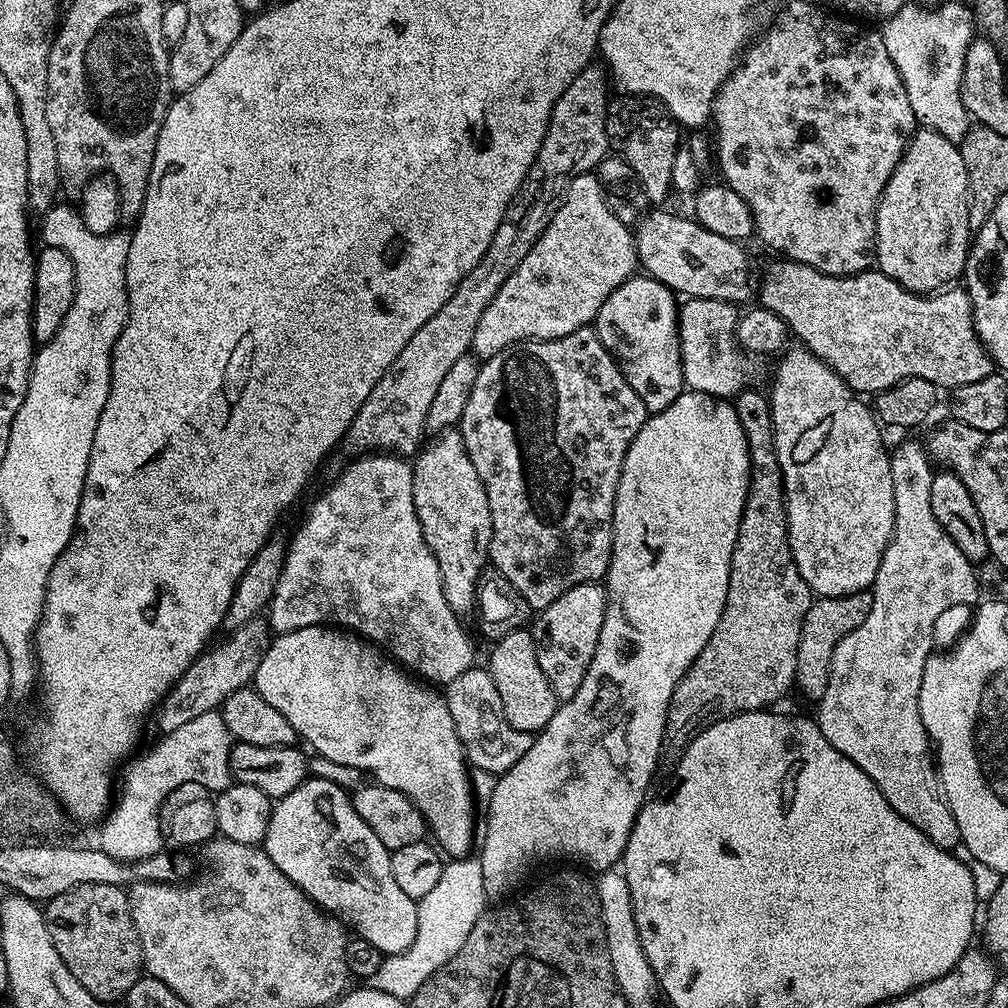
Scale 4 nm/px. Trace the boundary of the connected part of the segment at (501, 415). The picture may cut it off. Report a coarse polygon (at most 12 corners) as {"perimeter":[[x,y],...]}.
{"perimeter":[[592,326],[481,363],[458,431],[534,610],[607,577],[649,415]]}

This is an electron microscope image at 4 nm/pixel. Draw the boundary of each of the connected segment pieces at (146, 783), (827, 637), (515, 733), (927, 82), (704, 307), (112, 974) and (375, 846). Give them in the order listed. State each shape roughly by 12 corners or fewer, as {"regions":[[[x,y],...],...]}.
{"regions":[[[219,711],[199,714],[123,769],[99,825],[110,858],[165,847],[162,802],[182,782],[234,783]],[[872,593],[813,599],[795,687],[819,702],[834,650],[870,614]],[[487,667],[446,685],[473,769],[510,770],[533,733],[506,722]],[[905,2],[879,29],[917,125],[963,140],[974,12]],[[679,305],[684,383],[735,398],[745,391],[737,305]],[[79,884],[43,905],[94,998],[123,1001],[144,955],[129,893]],[[309,778],[262,847],[319,908],[396,956],[417,901],[351,795]]]}

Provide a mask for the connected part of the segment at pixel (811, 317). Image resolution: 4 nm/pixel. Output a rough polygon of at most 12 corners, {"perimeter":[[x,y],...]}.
{"perimeter":[[781,259],[759,303],[853,392],[993,375],[963,287]]}

